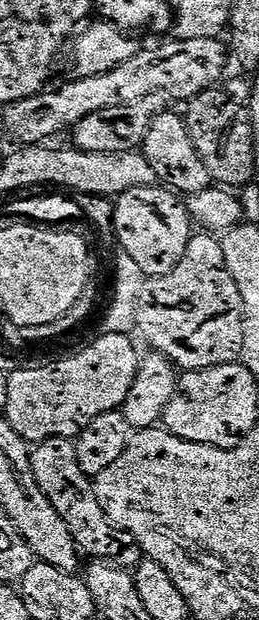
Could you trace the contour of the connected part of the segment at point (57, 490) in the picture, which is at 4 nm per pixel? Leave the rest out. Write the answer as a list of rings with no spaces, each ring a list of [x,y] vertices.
[[[63,437],[44,439],[31,448],[30,454],[32,471],[36,475],[38,485],[42,493],[46,493],[50,505],[58,509],[58,517],[66,521],[77,548],[85,552],[98,550],[114,534],[114,528],[102,513],[102,505],[98,505],[93,480],[86,473],[82,473],[82,465],[78,465],[75,442]]]

